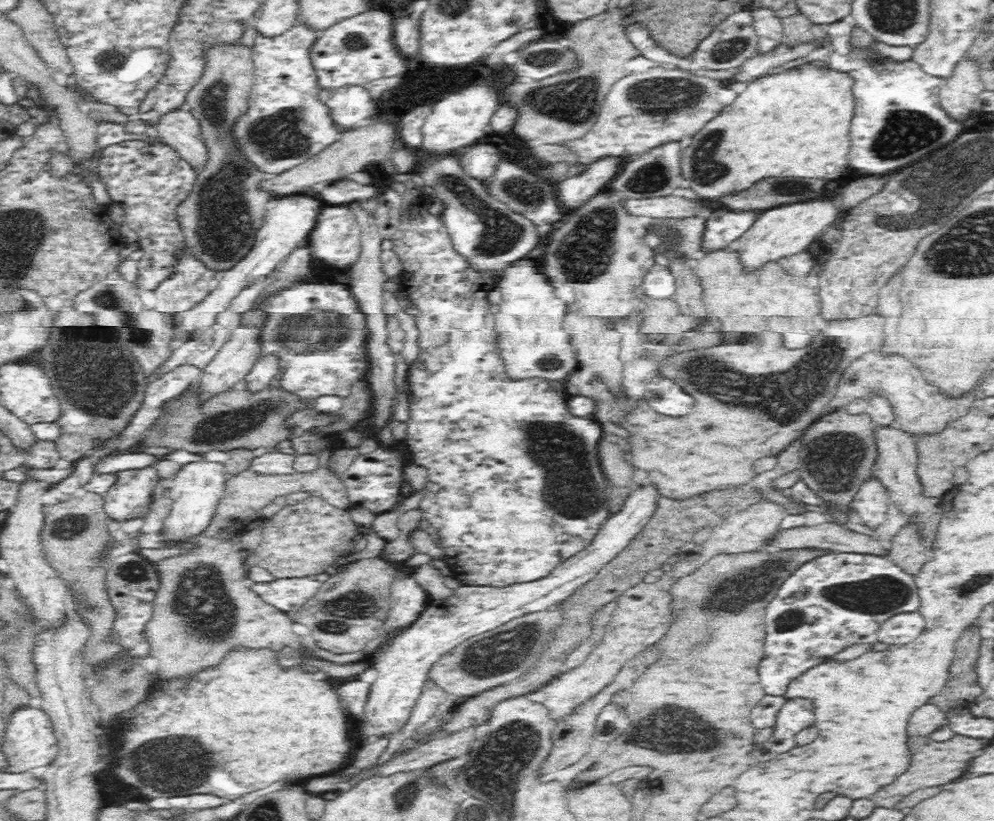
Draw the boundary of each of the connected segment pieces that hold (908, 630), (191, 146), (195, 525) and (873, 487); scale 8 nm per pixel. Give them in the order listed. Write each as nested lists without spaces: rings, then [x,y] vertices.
[[[920,612],[902,613],[892,616],[882,624],[878,634],[877,642],[886,644],[892,648],[914,642],[926,628],[925,618]]]
[[[178,108],[159,118],[156,136],[172,147],[194,169],[204,168],[208,149],[201,136],[199,120],[190,111]]]
[[[205,457],[200,458],[198,462],[183,465],[173,477],[174,486],[164,490],[168,498],[172,500],[171,511],[161,529],[165,540],[177,542],[174,538],[190,538],[190,536],[199,535],[212,520],[219,500],[225,495],[226,479],[225,465],[209,462]]]
[[[872,476],[860,483],[849,507],[856,510],[857,519],[862,524],[874,529],[886,518],[888,500],[886,485],[880,481],[880,478]]]

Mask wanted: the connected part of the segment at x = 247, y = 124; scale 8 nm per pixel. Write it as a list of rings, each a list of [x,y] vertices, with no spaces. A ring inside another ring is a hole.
[[[296,21],[290,30],[276,36],[276,38],[264,38],[256,34],[254,46],[251,47],[251,59],[255,64],[255,80],[251,88],[248,110],[238,116],[229,128],[229,134],[233,138],[233,146],[237,152],[266,174],[282,174],[291,168],[304,164],[306,160],[325,151],[340,136],[336,125],[330,118],[330,108],[325,104],[325,98],[321,94],[320,86],[311,65],[309,48],[316,40],[316,31]]]

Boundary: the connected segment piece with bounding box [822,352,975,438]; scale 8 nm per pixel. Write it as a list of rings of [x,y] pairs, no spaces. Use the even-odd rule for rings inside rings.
[[[869,352],[856,360],[840,378],[836,396],[822,414],[838,410],[855,398],[877,394],[879,399],[888,400],[893,408],[893,426],[908,432],[912,438],[922,434],[940,434],[948,423],[966,415],[975,400],[971,392],[960,397],[944,394],[933,382],[928,384],[926,376],[920,374],[912,363],[900,356],[886,356],[882,352]]]

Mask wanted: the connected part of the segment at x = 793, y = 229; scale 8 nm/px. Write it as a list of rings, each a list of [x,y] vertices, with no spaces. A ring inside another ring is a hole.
[[[816,198],[814,202],[780,206],[757,216],[752,226],[729,247],[731,250],[736,250],[740,264],[744,266],[746,272],[756,272],[768,262],[778,262],[782,258],[807,250],[808,246],[820,238],[823,231],[835,222],[838,207],[832,198]]]

